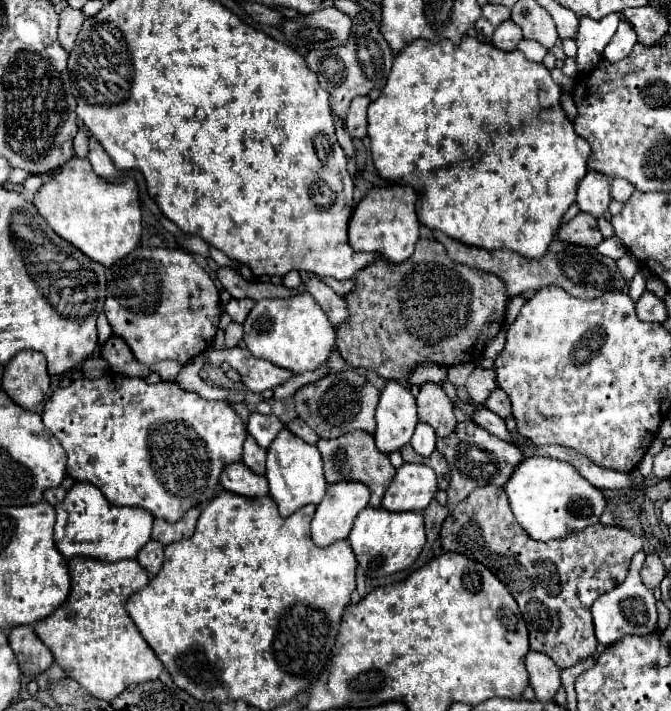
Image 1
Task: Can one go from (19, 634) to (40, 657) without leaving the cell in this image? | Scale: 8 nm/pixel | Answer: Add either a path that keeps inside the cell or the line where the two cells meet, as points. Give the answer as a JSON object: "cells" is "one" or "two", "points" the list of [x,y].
{"cells":"one","points":[[29,634]]}

